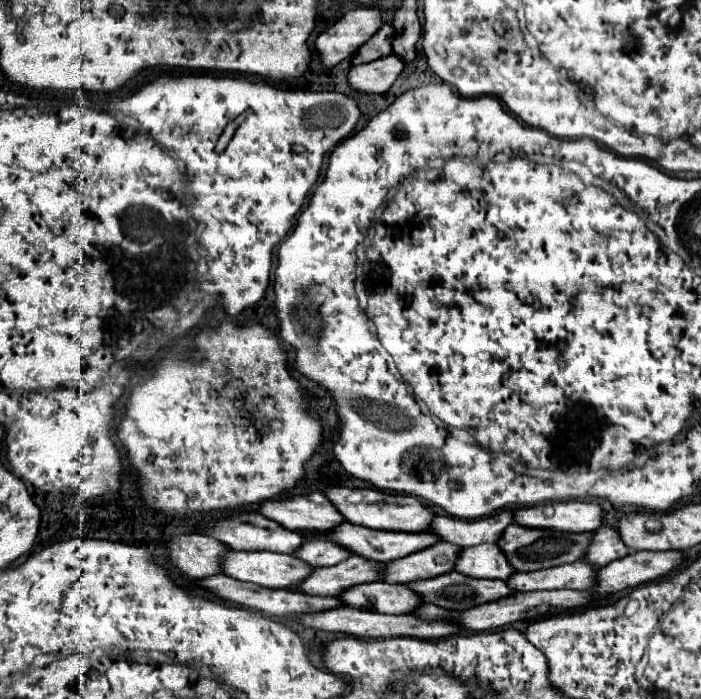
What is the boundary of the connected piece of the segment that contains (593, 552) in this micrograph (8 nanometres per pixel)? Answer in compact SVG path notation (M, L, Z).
M601 525L595 531L593 541L589 545L587 561L595 563L599 567L605 567L607 563L611 563L615 559L623 559L629 553L631 551L627 551L627 547L623 547L623 539L619 539L619 531L611 525Z

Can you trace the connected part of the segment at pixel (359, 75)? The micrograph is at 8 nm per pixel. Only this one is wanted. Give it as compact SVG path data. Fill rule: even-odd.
M395 53L365 65L355 65L349 71L349 85L365 93L385 93L395 83L403 67L405 61Z

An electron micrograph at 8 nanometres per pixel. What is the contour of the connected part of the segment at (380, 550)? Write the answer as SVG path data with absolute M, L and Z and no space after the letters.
M343 523L335 527L325 539L331 539L355 555L363 555L375 561L393 561L399 557L407 557L423 547L431 547L439 543L431 533L401 533L401 531L375 531L367 527L359 527L353 523Z

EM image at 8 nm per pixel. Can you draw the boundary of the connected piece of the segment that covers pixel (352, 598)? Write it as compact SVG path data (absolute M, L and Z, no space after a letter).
M387 581L355 585L343 591L341 599L349 607L371 609L379 613L395 613L395 615L411 613L423 605L423 599L419 599L419 595L413 595L413 591L407 591L407 585L387 583Z

